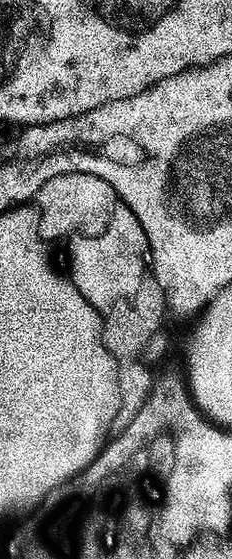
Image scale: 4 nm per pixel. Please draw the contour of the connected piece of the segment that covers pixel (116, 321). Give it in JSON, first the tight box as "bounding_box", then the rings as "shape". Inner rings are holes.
{"bounding_box":[102,275,166,417],"shape":[[[147,275],[140,282],[135,299],[120,309],[106,312],[102,327],[104,329],[104,344],[108,352],[116,359],[117,376],[119,377],[120,409],[119,413],[127,413],[135,417],[148,396],[152,394],[154,372],[141,361],[141,355],[146,351],[166,314],[165,291],[156,278]]]}

